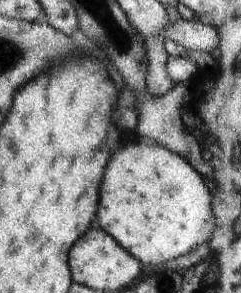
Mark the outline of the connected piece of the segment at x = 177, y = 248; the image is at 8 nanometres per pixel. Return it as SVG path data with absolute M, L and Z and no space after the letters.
M130 142L130 144L126 144L126 146L122 146L122 148L112 152L112 158L108 162L108 168L106 168L106 182L102 186L102 200L100 200L100 208L98 208L98 218L100 218L102 230L113 236L113 239L126 252L135 256L143 265L159 265L162 267L164 263L170 262L170 260L174 260L174 258L178 258L180 255L186 255L197 247L202 248L207 253L216 243L221 235L221 231L215 224L215 217L212 213L212 198L209 183L184 158L166 150L163 146L156 144L156 142L152 142L152 146Z

